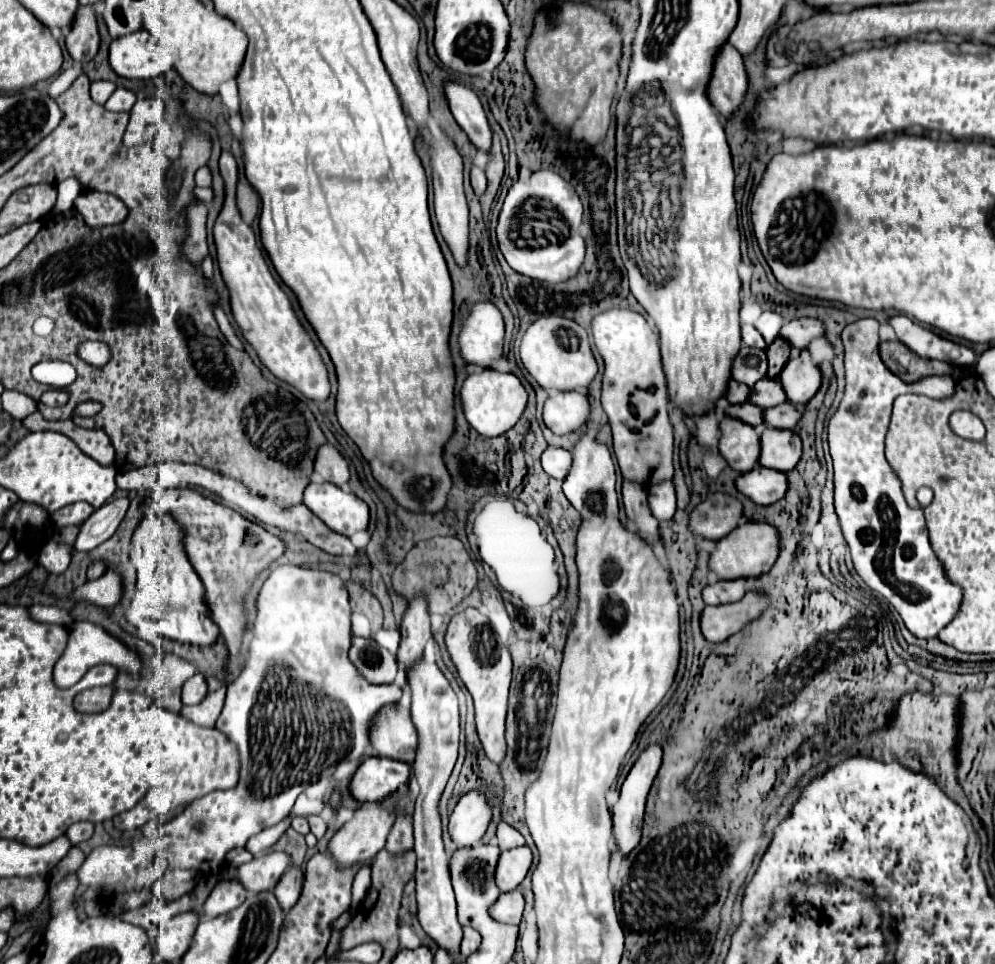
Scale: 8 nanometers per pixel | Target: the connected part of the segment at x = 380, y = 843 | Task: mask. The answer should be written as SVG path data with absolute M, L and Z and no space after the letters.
M385 798L385 802L377 802L377 804L363 804L355 810L355 816L345 822L337 832L335 836L331 838L329 842L329 854L333 856L333 860L339 864L339 866L351 866L353 862L363 862L363 860L369 860L369 858L375 858L377 852L385 846L385 840L391 832L391 826L395 822L395 816L391 812L391 808L387 806L389 798Z

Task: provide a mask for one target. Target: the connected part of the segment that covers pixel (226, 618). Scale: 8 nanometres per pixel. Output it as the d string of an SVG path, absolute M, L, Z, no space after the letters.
M171 488L161 492L161 508L167 510L185 528L185 548L187 556L205 586L205 602L217 622L221 636L227 642L229 666L225 670L225 684L241 672L243 664L237 662L241 654L247 614L243 610L243 596L251 590L259 572L263 572L271 562L285 554L285 542L275 534L267 532L263 526L249 522L237 510L213 502L191 488Z

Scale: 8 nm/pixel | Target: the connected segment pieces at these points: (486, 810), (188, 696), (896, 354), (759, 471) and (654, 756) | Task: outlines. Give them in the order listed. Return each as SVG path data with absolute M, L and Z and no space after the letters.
M469 790L463 794L449 818L449 834L457 846L477 844L491 822L491 806L485 792Z
M195 674L193 678L189 678L185 684L183 684L183 692L181 692L181 702L185 706L189 704L199 704L207 694L207 682L205 682L205 676L203 674Z
M897 340L881 342L879 350L887 368L905 382L915 382L923 376L943 376L943 374L951 374L953 378L961 376L961 372L951 364L933 362L929 358L917 358L917 354L913 354L903 342Z
M755 466L753 470L739 476L735 484L745 496L763 506L781 500L785 496L785 490L789 488L787 474L781 474L779 470L769 470L765 466Z
M651 744L635 762L635 766L631 768L631 772L627 774L623 788L621 788L621 798L619 802L613 806L613 834L615 834L615 846L621 852L621 856L629 854L637 842L641 840L641 824L643 824L643 814L645 814L645 800L651 788L651 782L661 766L661 748L657 744Z

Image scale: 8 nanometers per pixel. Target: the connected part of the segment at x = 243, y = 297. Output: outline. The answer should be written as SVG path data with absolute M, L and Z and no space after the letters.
M229 152L221 154L219 170L225 182L225 202L213 226L213 238L215 238L215 250L217 250L217 262L221 268L221 276L229 290L233 318L243 338L253 346L263 366L275 378L291 384L293 388L297 388L303 396L311 400L327 400L329 390L331 390L327 368L317 348L313 346L311 338L299 324L291 308L291 302L287 300L287 294L281 290L281 286L271 276L269 266L261 250L255 244L253 228L241 220L235 200L227 200L227 198L235 198L235 186L237 186L237 164Z

